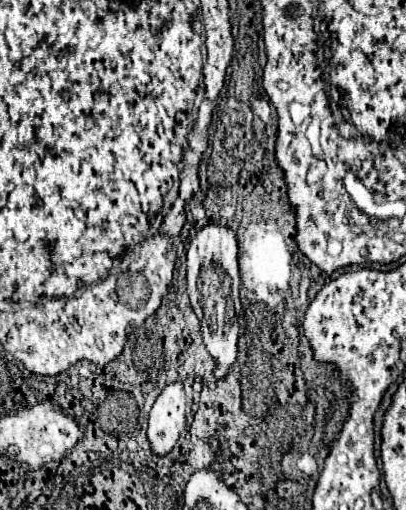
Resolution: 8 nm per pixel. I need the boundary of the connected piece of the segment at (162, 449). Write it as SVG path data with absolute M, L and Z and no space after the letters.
M181 383L167 385L149 413L147 439L153 455L165 457L185 429L185 393Z

